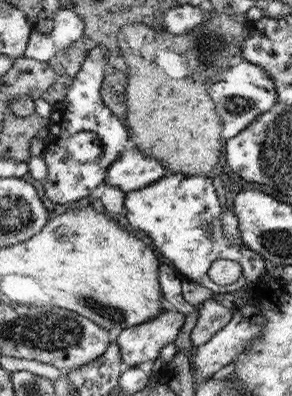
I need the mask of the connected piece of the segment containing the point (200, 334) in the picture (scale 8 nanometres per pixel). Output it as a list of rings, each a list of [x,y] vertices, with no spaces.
[[[214,298],[203,301],[198,310],[199,318],[191,331],[191,339],[196,346],[210,341],[216,333],[228,325],[234,314],[234,311]]]

